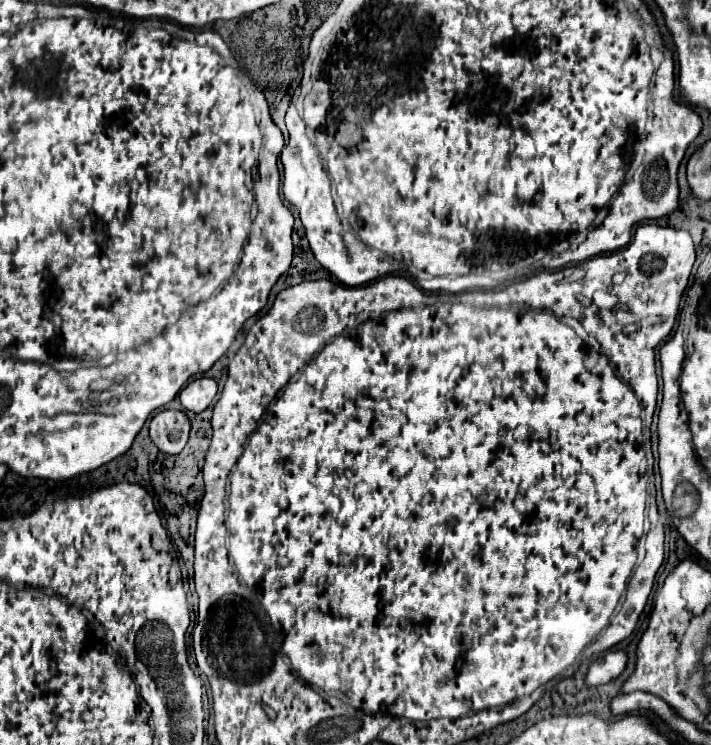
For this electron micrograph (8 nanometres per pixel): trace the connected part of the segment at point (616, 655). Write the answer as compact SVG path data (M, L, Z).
M616 650L616 652L606 652L604 656L596 658L586 674L586 684L588 686L600 686L600 684L608 684L610 680L618 678L628 664L628 654L624 650Z

